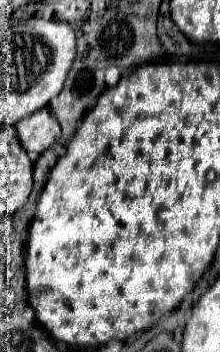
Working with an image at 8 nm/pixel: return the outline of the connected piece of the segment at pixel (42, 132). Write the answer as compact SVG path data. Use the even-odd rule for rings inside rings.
M44 108L44 110L38 110L36 114L20 120L16 124L16 132L18 132L18 140L20 140L22 148L32 158L36 158L38 154L42 154L48 146L52 146L60 138L60 124L52 116L52 112L48 108Z

